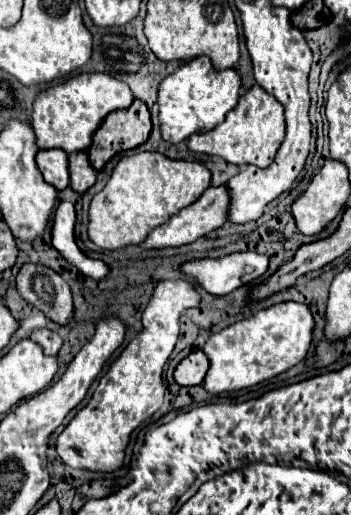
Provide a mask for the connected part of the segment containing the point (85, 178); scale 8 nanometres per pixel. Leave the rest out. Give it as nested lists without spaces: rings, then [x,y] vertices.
[[[87,152],[69,154],[69,174],[71,174],[71,188],[79,194],[83,194],[87,188],[95,184],[95,170],[91,168]]]

